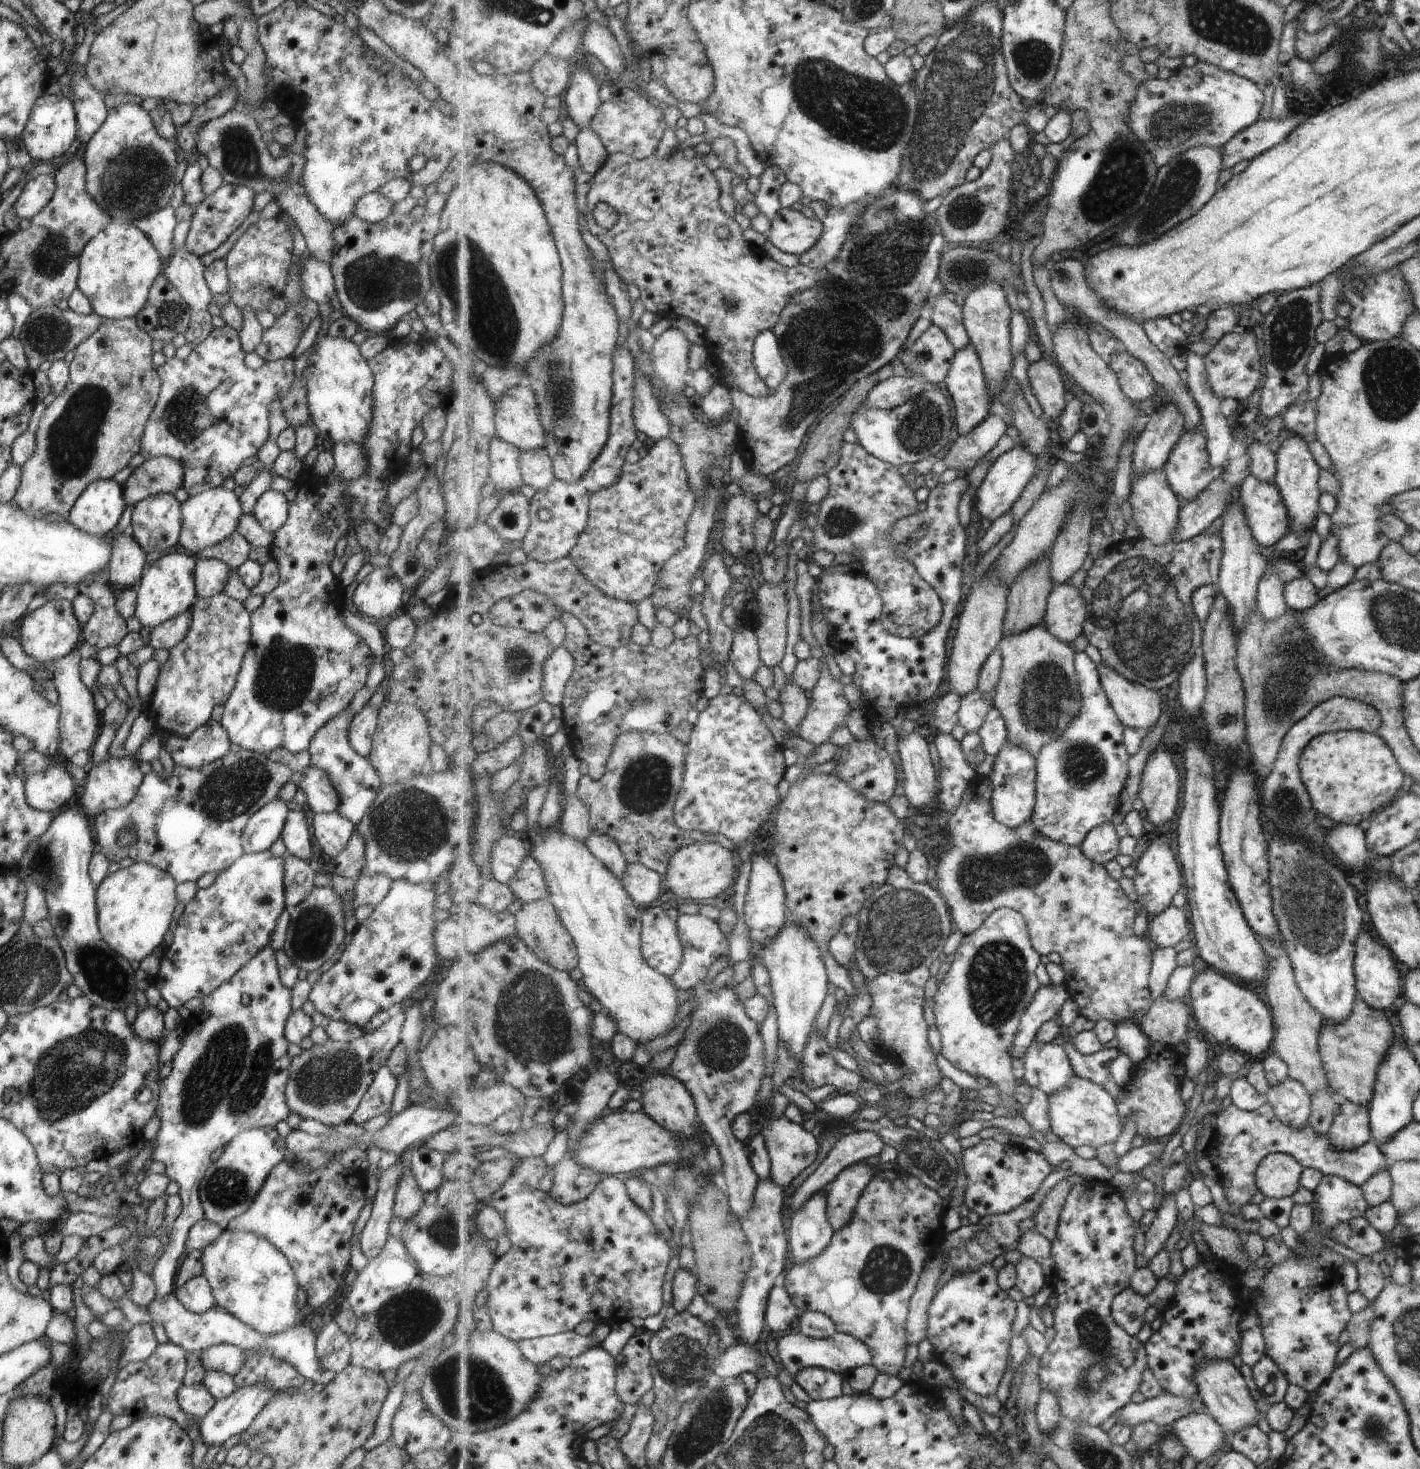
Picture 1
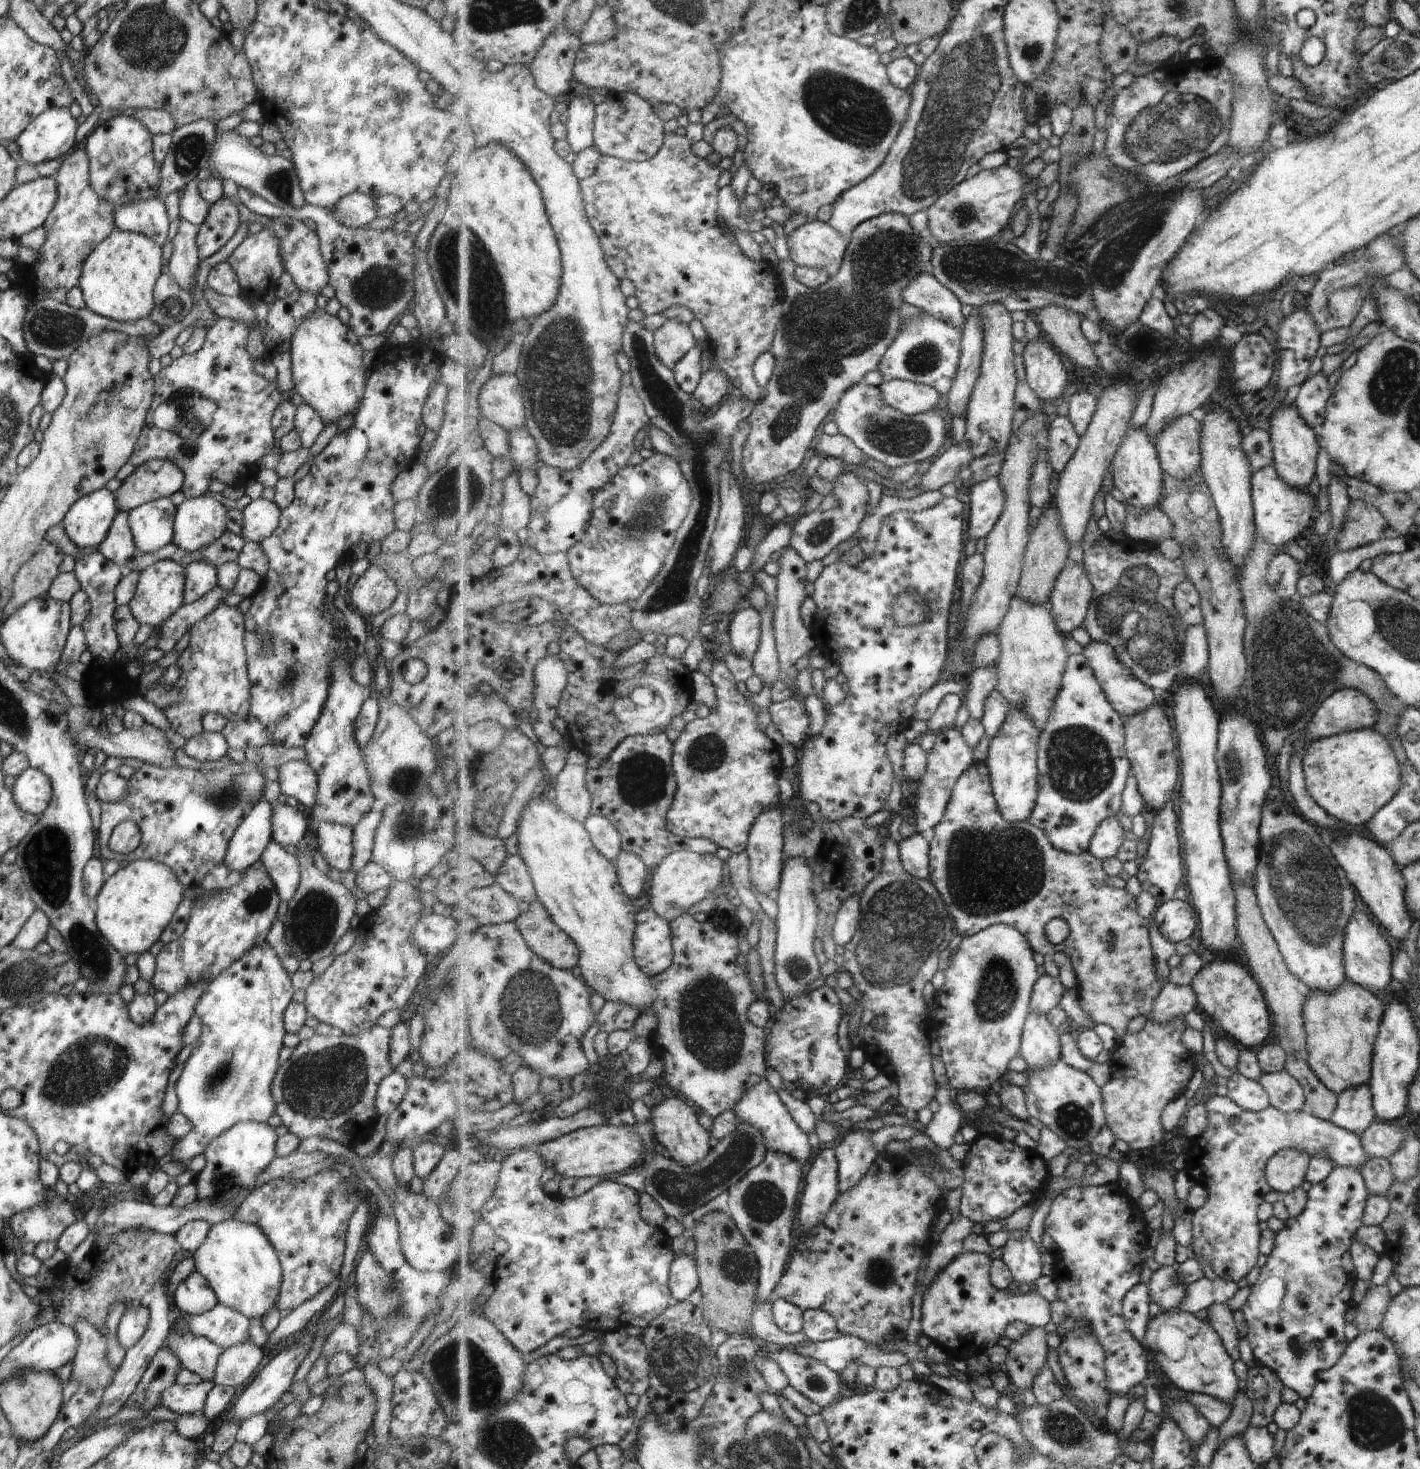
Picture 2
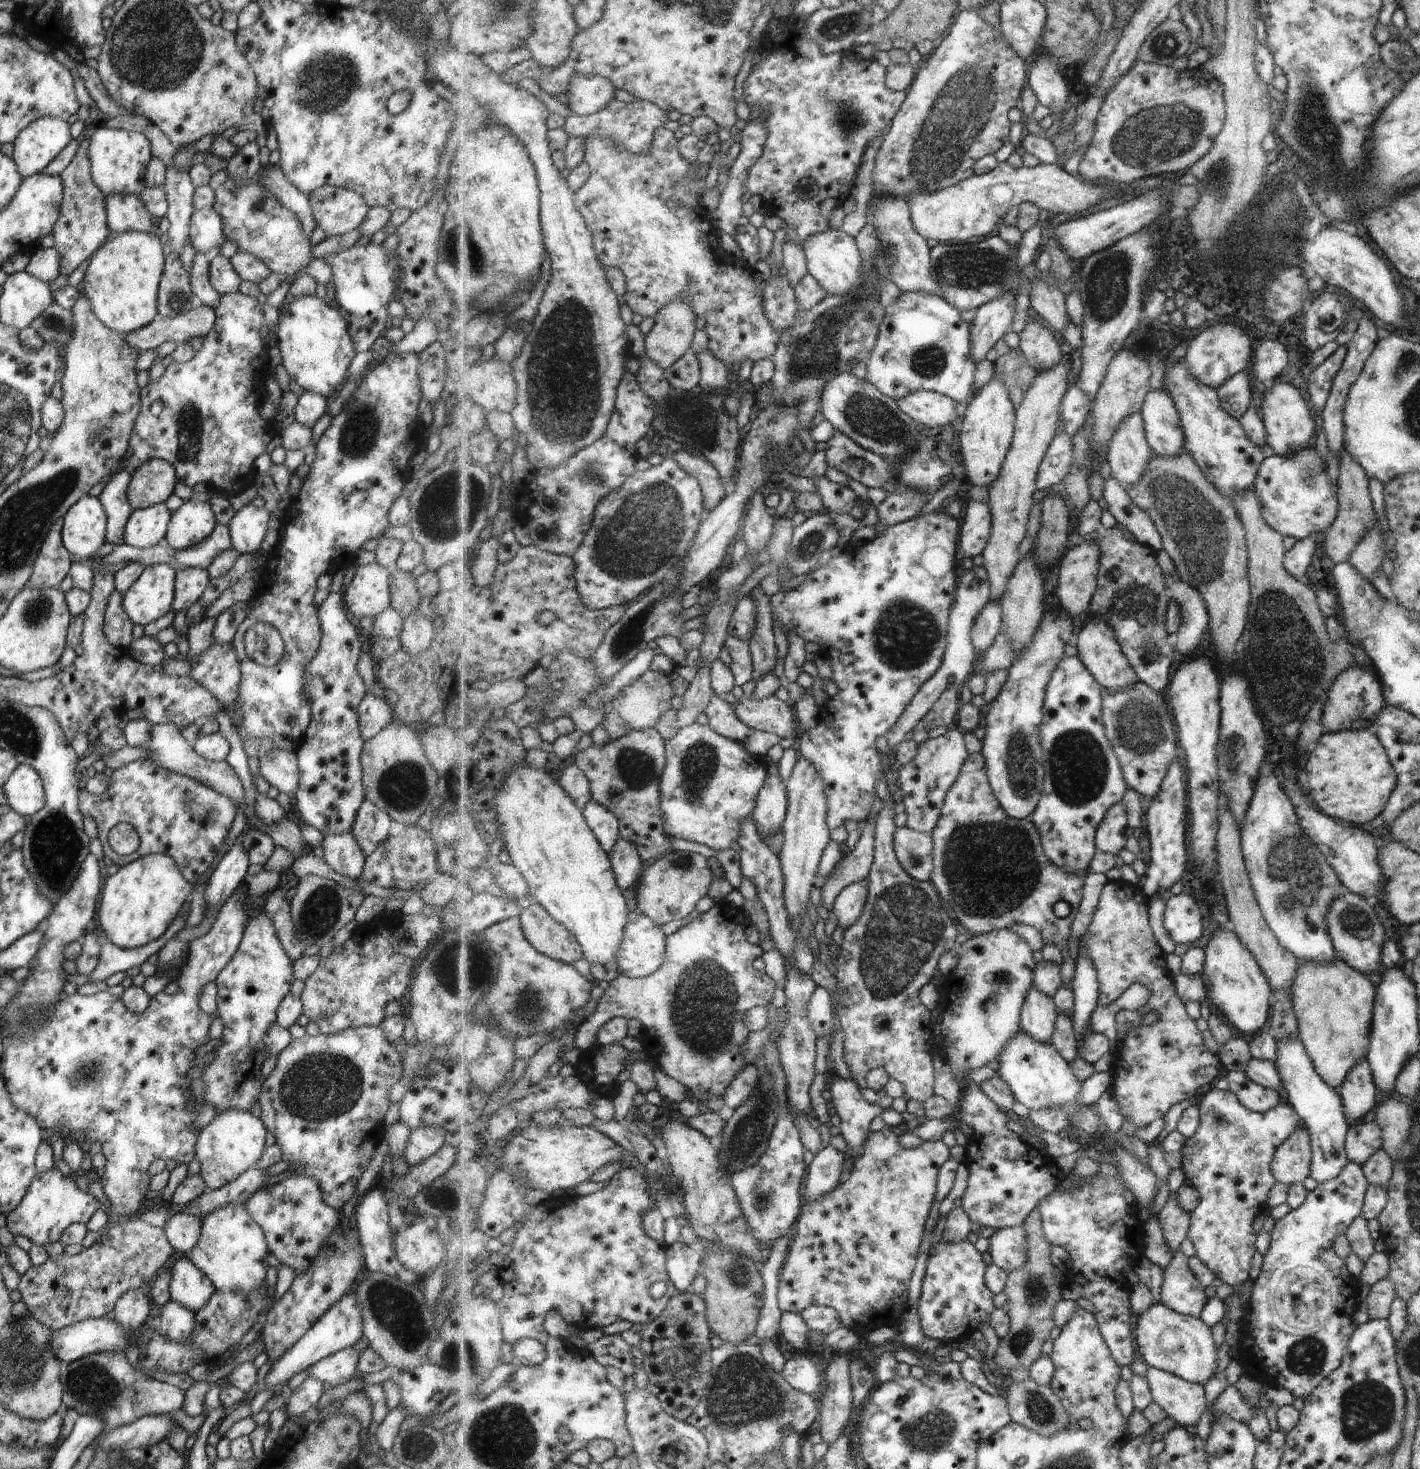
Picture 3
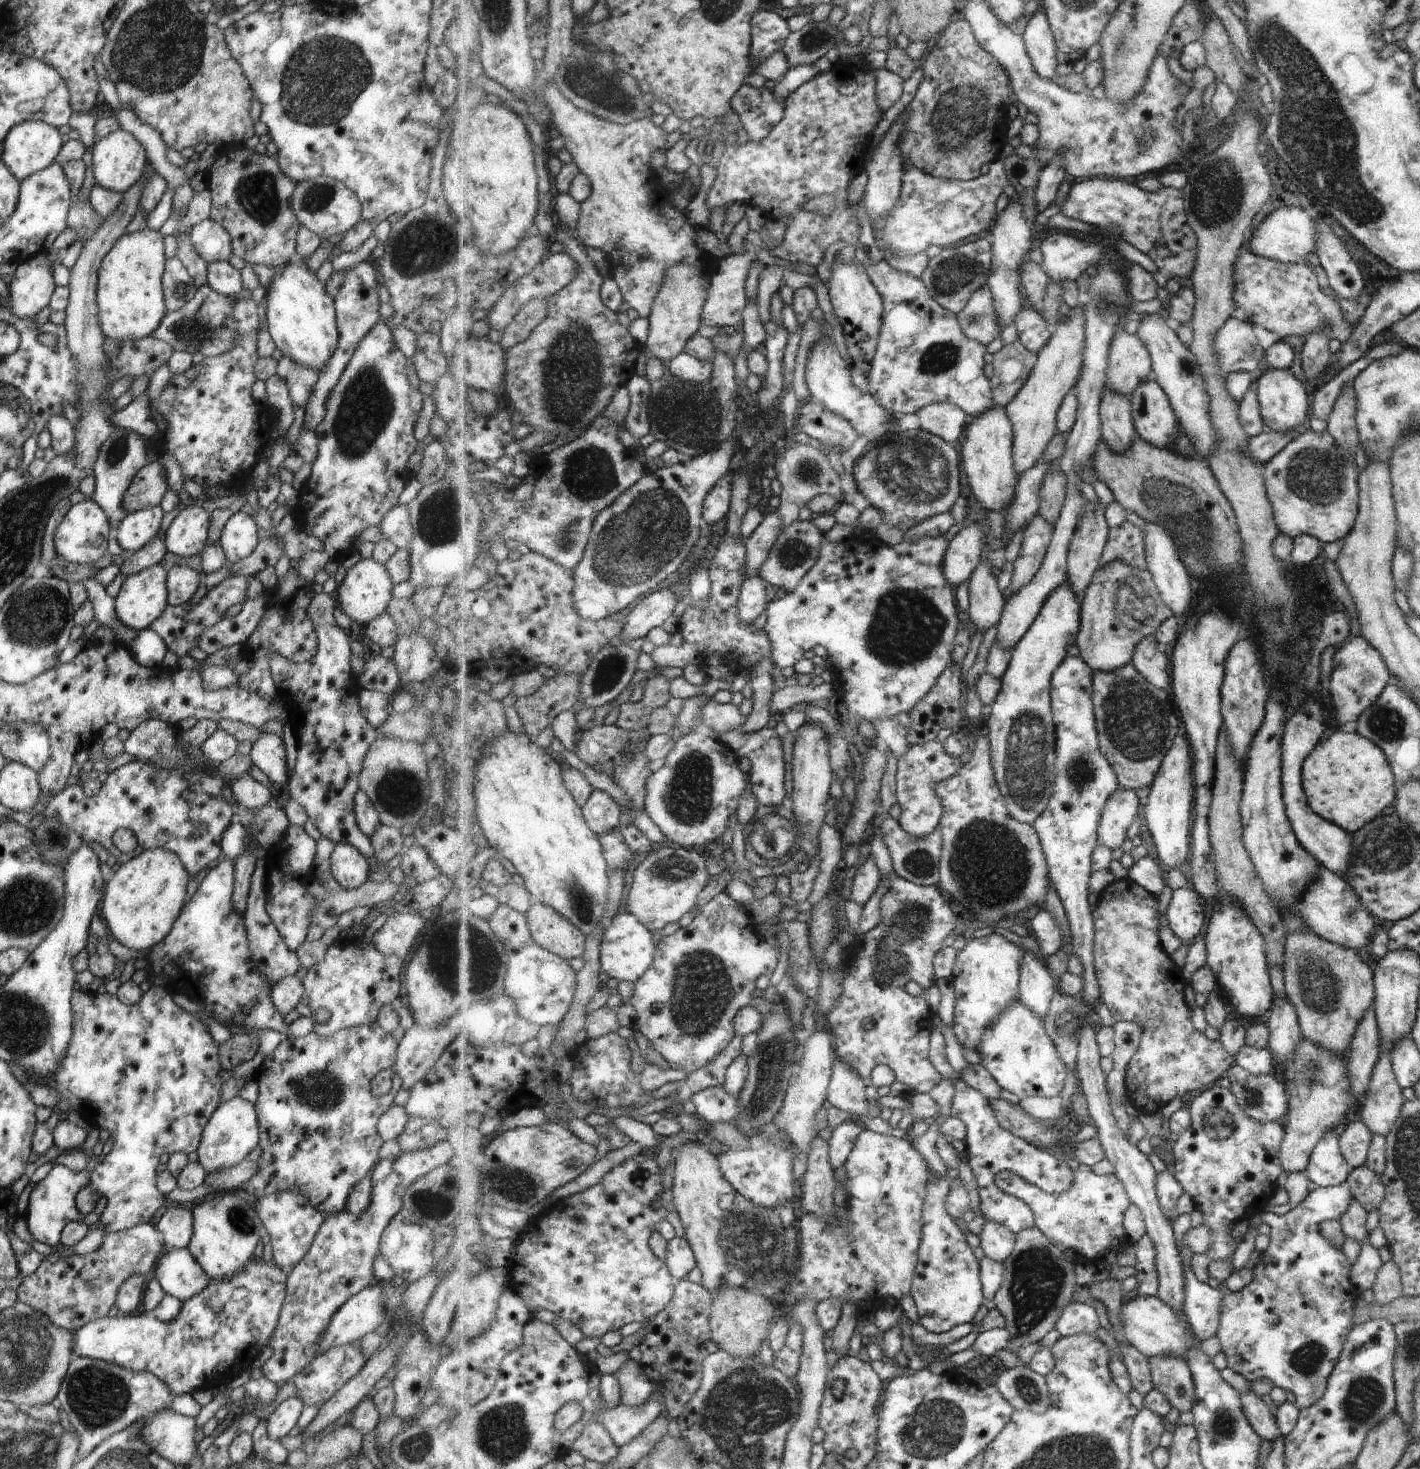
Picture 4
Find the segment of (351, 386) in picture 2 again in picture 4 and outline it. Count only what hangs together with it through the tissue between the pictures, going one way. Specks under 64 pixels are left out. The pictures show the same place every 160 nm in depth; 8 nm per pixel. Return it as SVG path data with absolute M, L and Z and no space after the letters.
M297 257L275 268L264 292L266 330L282 356L319 372L332 355L338 337L333 299L324 291L324 284L317 279L315 271Z

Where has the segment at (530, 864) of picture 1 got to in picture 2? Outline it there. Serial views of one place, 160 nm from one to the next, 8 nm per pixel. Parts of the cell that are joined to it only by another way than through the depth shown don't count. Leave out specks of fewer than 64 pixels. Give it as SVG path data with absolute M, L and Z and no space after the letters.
M519 854L505 859L500 871L496 874L496 882L519 902L531 904L539 900L528 866Z

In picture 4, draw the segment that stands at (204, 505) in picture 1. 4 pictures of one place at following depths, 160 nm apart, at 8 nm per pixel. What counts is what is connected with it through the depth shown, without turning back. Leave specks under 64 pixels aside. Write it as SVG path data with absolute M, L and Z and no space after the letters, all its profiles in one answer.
M197 504L185 505L164 533L166 552L175 556L192 556L205 547L209 513Z

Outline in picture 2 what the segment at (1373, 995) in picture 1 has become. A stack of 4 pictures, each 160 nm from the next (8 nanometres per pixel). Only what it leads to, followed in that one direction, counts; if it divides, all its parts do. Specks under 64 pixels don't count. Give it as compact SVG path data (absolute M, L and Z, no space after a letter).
M1354 910L1344 928L1342 955L1344 975L1348 981L1369 988L1375 993L1385 990L1392 979L1390 971L1391 953L1387 941L1379 933L1377 925L1366 913Z

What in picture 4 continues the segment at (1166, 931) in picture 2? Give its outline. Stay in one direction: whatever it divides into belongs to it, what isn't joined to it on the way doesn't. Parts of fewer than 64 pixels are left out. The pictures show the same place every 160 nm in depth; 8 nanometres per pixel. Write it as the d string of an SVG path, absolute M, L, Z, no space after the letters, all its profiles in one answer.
M1191 888L1174 889L1167 907L1166 919L1172 932L1184 943L1192 943L1193 938L1202 939L1205 920L1205 907L1199 896Z

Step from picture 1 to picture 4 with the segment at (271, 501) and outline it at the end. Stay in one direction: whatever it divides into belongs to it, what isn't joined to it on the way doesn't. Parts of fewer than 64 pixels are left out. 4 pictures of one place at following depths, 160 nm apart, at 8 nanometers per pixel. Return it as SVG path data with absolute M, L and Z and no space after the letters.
M243 509L233 513L224 524L218 543L222 546L227 565L248 555L259 538L257 525Z

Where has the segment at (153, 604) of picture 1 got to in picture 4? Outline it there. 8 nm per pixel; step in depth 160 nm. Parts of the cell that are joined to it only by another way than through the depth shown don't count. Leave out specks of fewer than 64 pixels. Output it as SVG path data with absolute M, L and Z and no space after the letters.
M159 563L139 572L127 575L113 587L114 611L116 617L126 626L136 631L147 629L149 623L163 612L167 604L166 574Z

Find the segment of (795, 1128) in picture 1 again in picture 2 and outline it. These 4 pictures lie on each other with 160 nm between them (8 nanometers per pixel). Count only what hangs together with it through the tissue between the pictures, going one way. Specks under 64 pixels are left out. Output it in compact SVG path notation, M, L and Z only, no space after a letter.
M763 1079L760 1083L754 1084L748 1088L747 1092L740 1098L740 1102L732 1108L736 1115L758 1128L766 1140L768 1150L783 1153L792 1156L798 1160L803 1166L809 1158L811 1158L811 1144L809 1144L809 1136L801 1130L801 1127L795 1122L791 1116L789 1109L784 1105L777 1091L771 1086L769 1080Z

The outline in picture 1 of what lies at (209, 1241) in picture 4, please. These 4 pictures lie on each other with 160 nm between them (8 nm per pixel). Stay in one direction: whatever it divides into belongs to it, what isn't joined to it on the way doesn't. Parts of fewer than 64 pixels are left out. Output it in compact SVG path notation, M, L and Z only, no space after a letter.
M225 1228L201 1250L201 1275L209 1283L216 1305L257 1332L272 1335L297 1323L308 1324L308 1311L295 1308L297 1285L285 1256L266 1238Z

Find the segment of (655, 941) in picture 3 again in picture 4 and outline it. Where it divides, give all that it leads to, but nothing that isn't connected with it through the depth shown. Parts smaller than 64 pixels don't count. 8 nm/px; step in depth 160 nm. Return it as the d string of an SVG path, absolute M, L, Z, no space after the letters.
M617 914L610 920L605 936L600 950L600 965L604 978L617 978L633 984L653 966L658 945L653 942L651 931L634 914Z

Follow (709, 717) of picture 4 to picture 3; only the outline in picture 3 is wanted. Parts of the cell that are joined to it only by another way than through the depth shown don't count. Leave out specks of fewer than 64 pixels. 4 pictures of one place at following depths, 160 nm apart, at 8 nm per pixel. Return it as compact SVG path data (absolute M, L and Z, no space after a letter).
M775 695L761 700L750 696L735 701L731 706L738 719L753 729L775 733L780 738L796 732L797 720L793 708Z

